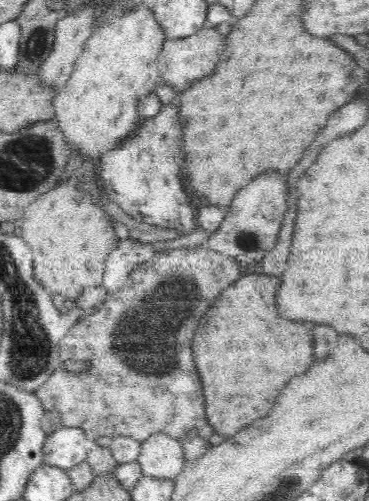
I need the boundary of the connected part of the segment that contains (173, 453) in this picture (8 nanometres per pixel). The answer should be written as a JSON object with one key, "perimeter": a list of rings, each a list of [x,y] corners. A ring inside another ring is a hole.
{"perimeter":[[[158,433],[141,442],[141,452],[136,460],[140,464],[143,475],[156,479],[175,479],[182,473],[186,464],[183,454],[183,445],[178,439]]]}

